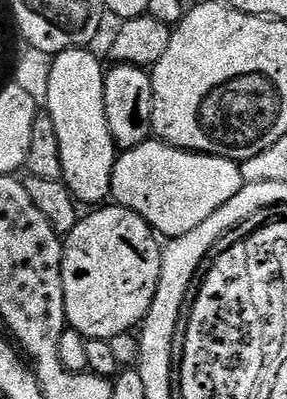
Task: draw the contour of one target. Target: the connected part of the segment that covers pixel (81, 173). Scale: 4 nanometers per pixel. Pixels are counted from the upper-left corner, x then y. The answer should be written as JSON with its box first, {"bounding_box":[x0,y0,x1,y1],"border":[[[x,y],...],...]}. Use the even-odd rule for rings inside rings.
{"bounding_box":[45,48,116,207],"border":[[[93,48],[69,49],[57,54],[48,79],[45,112],[50,114],[60,143],[62,179],[75,201],[86,207],[98,207],[110,197],[116,146],[108,127],[104,107],[106,69]]]}

